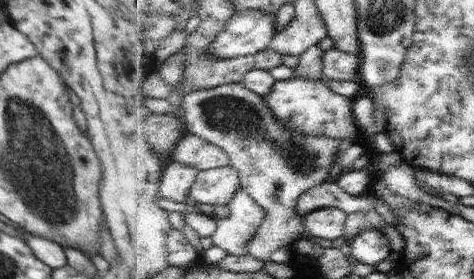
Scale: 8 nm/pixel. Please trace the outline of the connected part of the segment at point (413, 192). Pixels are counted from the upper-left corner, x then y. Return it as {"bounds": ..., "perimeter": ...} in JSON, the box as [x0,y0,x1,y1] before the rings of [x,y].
{"bounds":[382,162,447,207],"perimeter":[[[408,162],[388,168],[388,172],[382,179],[392,192],[406,196],[406,198],[412,198],[414,202],[426,202],[428,206],[438,207],[447,205],[441,197],[433,196],[428,194],[426,190],[422,190],[422,187],[418,185],[415,169]]]}

